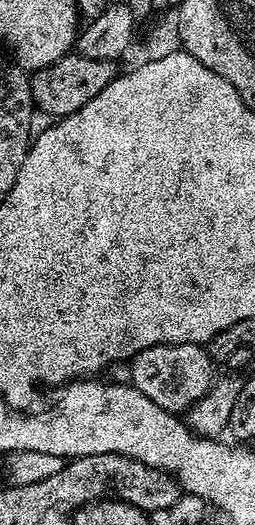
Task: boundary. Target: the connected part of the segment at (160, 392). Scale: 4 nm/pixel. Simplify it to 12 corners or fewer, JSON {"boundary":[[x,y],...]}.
{"boundary":[[155,344],[133,356],[132,387],[173,414],[210,391],[199,344]]}

